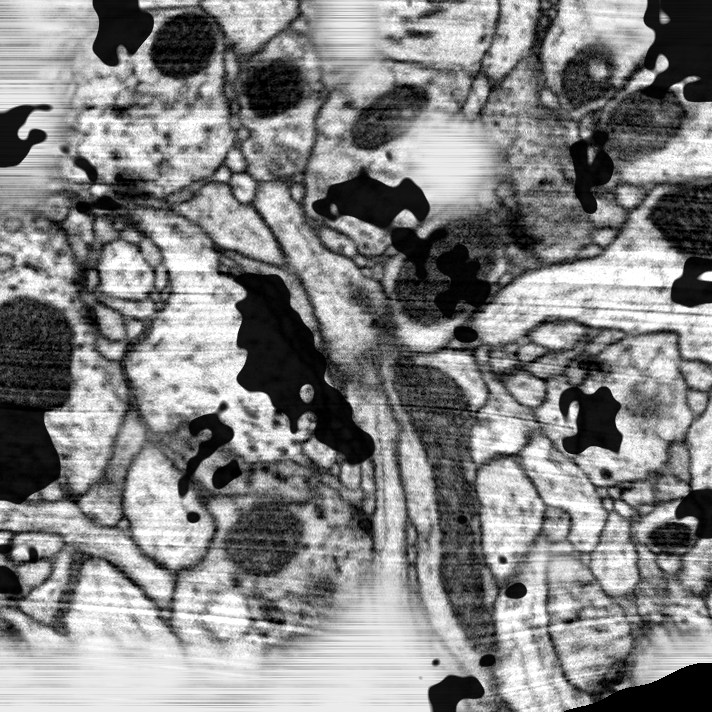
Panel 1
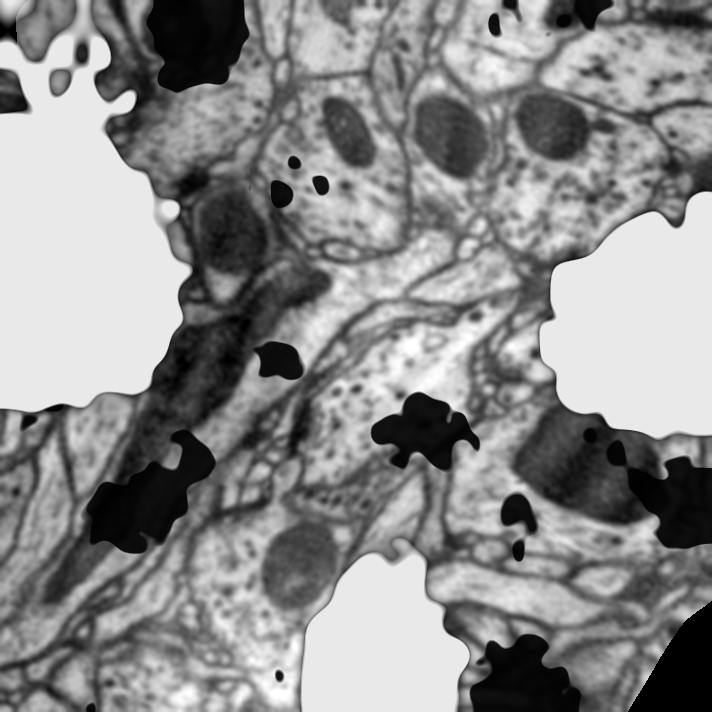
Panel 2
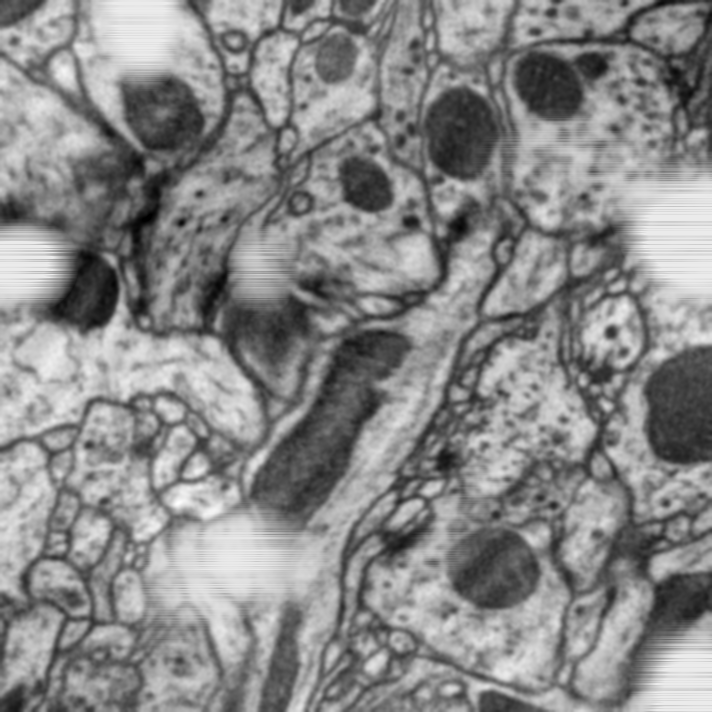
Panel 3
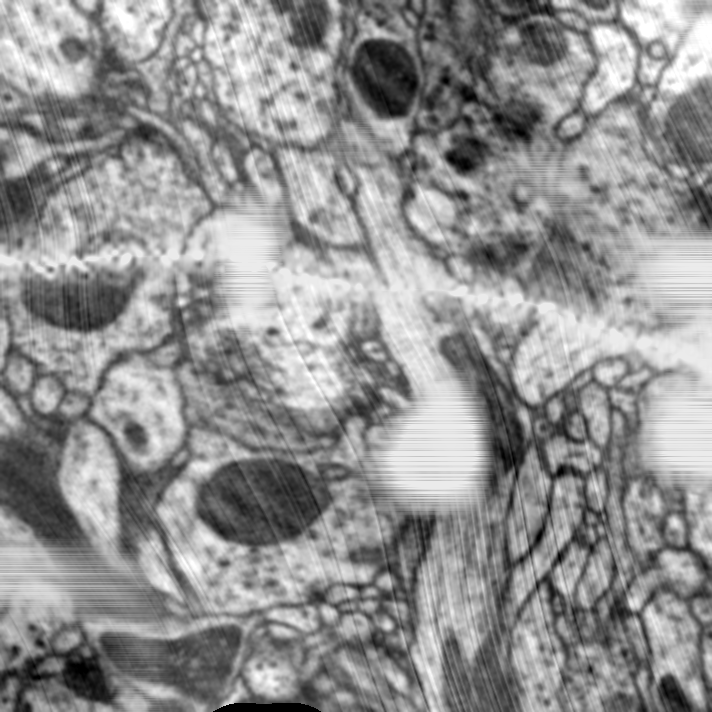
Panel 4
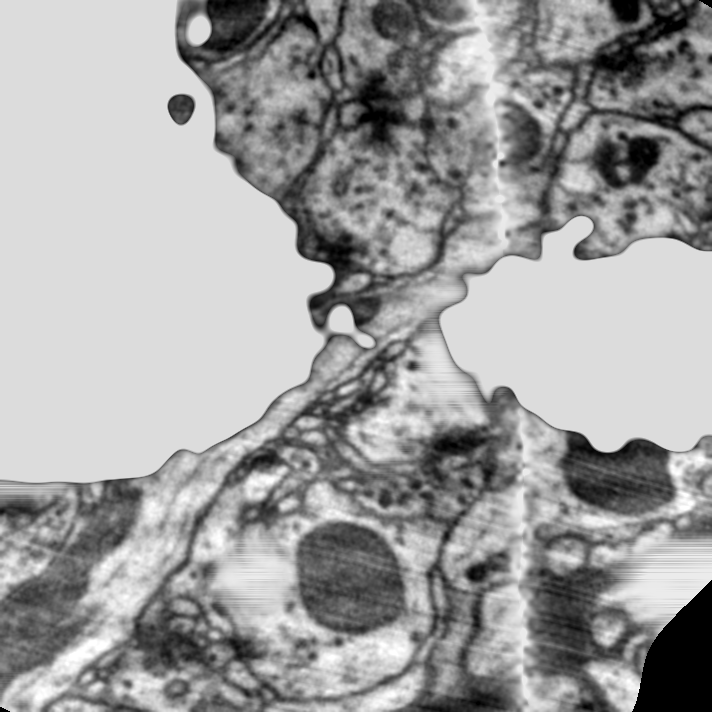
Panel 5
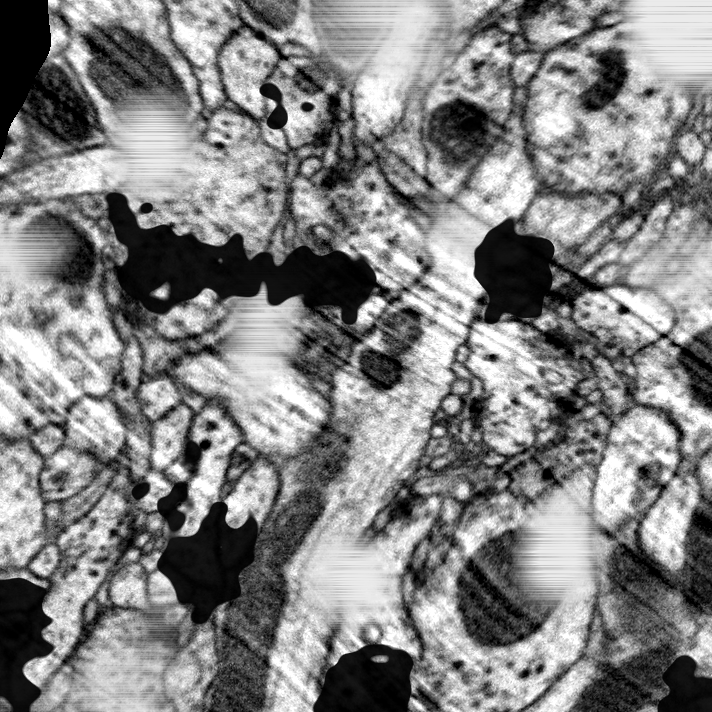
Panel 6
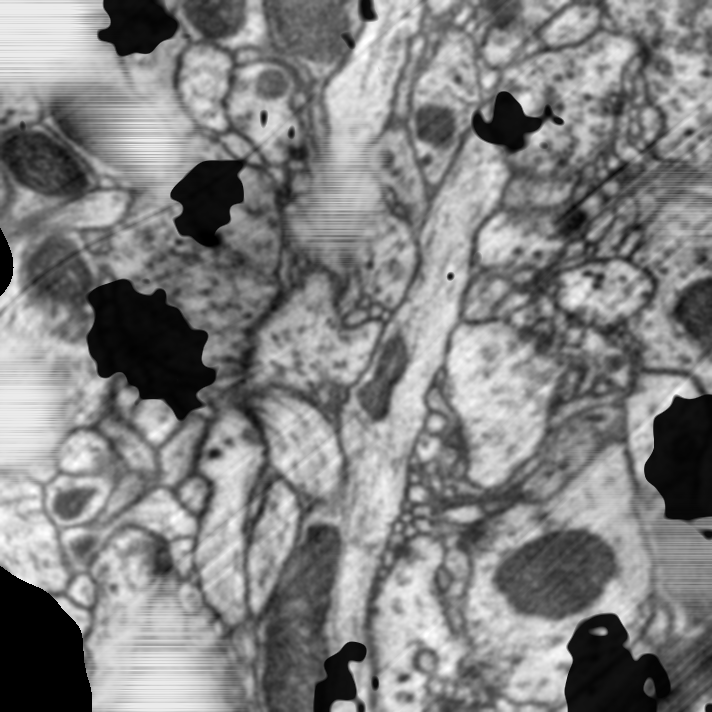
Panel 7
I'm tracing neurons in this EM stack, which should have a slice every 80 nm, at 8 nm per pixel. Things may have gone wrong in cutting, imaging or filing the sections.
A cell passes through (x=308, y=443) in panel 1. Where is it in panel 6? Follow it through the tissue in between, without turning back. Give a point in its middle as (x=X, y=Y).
(x=508, y=615)

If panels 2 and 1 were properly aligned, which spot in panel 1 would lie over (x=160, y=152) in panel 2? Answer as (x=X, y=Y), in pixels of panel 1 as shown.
(x=564, y=204)

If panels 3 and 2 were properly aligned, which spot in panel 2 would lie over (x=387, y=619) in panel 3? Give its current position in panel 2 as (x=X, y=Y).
(x=186, y=585)

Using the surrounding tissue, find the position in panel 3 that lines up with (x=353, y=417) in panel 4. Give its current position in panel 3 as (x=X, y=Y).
(x=459, y=474)

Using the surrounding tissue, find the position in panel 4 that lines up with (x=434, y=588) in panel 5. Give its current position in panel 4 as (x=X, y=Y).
(x=172, y=471)

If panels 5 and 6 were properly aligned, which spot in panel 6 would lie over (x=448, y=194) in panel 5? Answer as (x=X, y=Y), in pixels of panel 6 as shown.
(x=414, y=200)

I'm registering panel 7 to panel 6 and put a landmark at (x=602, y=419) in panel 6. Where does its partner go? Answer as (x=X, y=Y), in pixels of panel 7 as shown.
(x=615, y=402)

